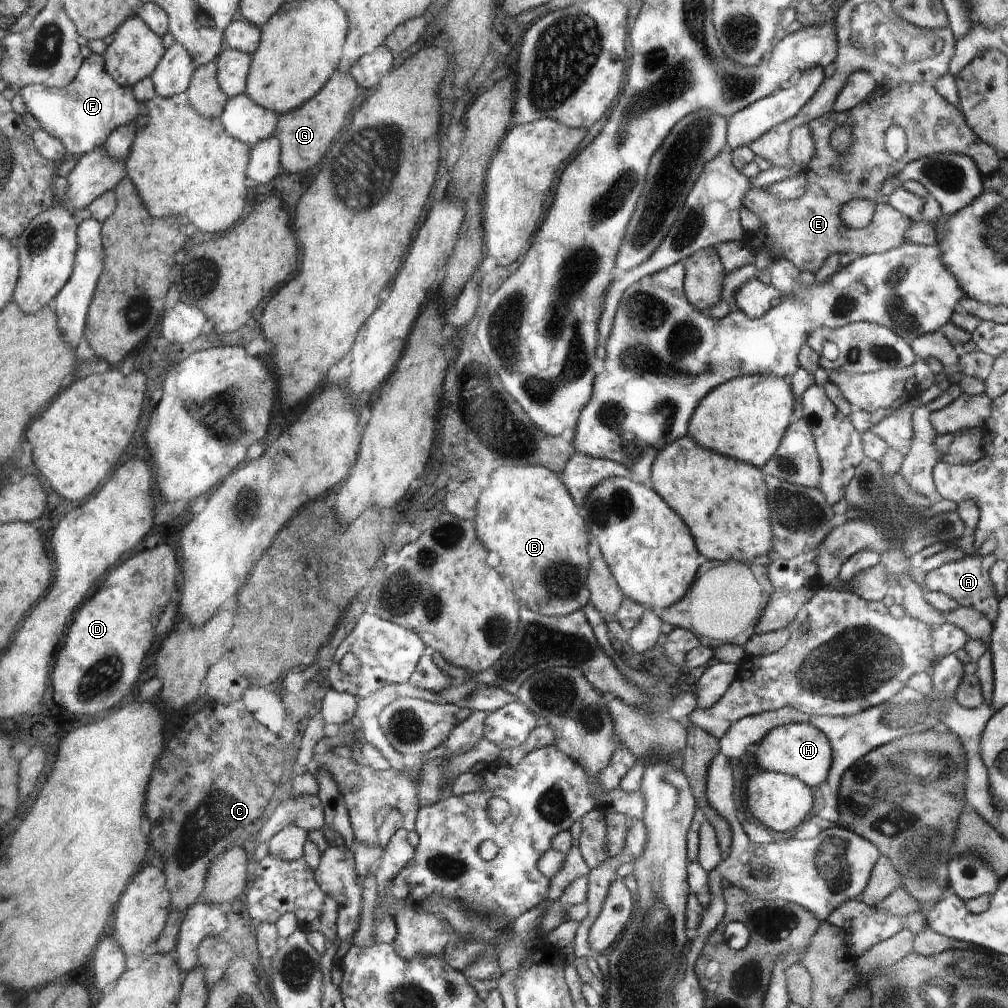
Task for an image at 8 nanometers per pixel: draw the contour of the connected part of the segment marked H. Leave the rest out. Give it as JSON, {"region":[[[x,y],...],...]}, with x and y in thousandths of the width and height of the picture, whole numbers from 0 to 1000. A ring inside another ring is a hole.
{"region":[[[784,717],[766,723],[753,736],[749,748],[754,764],[783,768],[802,780],[812,780],[820,774],[826,750],[823,733],[817,725],[804,717]]]}

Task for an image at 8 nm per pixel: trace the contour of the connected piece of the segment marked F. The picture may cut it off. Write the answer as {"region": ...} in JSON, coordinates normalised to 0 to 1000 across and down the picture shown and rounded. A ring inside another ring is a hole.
{"region":[[[91,53],[91,55],[88,58],[83,59],[83,62],[78,71],[78,75],[75,76],[75,79],[69,85],[63,87],[50,87],[46,84],[30,84],[21,88],[20,93],[23,95],[24,101],[26,101],[28,110],[30,110],[31,113],[40,121],[40,125],[42,125],[42,127],[46,128],[48,131],[51,131],[53,134],[56,134],[56,137],[59,137],[60,139],[63,140],[63,143],[65,143],[65,145],[67,146],[68,155],[71,155],[71,153],[77,153],[77,155],[81,155],[82,153],[85,153],[86,151],[89,151],[94,147],[101,146],[104,142],[104,139],[109,135],[109,133],[111,133],[111,130],[113,128],[116,128],[118,125],[132,121],[135,115],[137,115],[140,104],[139,101],[135,99],[135,96],[133,95],[130,86],[119,85],[105,71],[104,58],[102,57],[102,55],[98,55],[97,53]]]}

